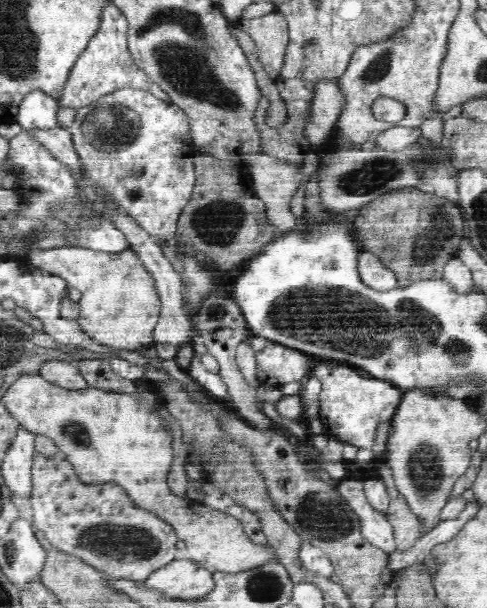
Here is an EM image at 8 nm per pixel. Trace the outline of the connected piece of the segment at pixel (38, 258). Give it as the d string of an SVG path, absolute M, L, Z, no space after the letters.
M79 246L40 250L26 258L53 276L63 278L68 287L81 291L80 314L77 322L91 340L111 349L135 350L155 343L154 328L158 323L161 304L151 288L153 278L139 253L127 247L119 253L106 253Z

